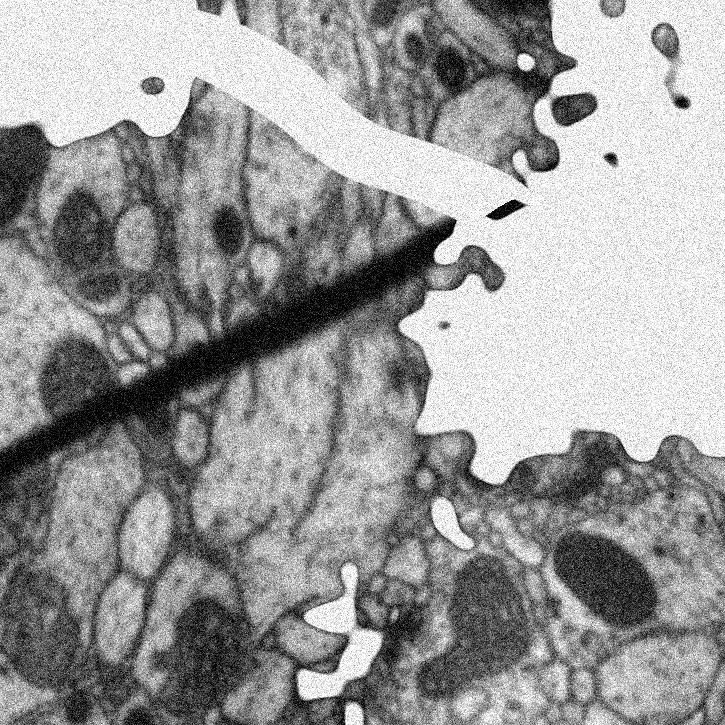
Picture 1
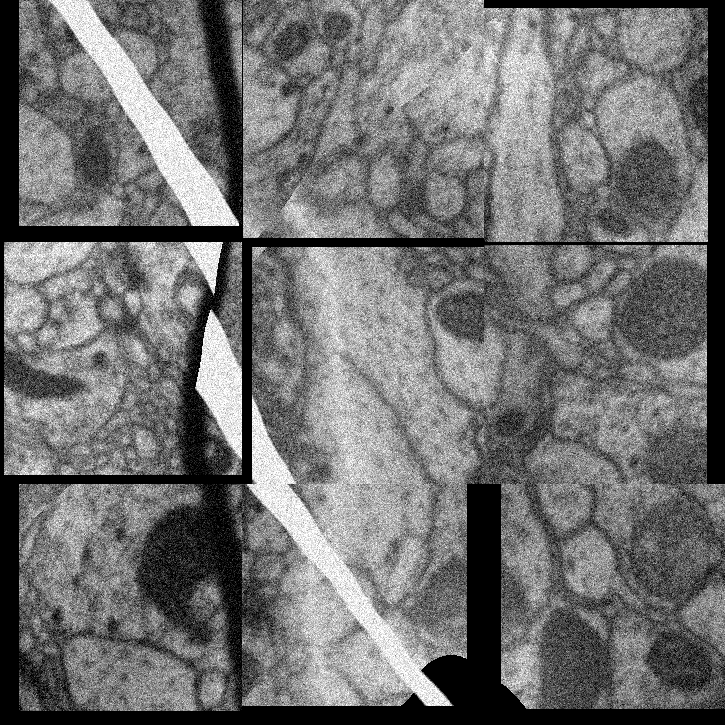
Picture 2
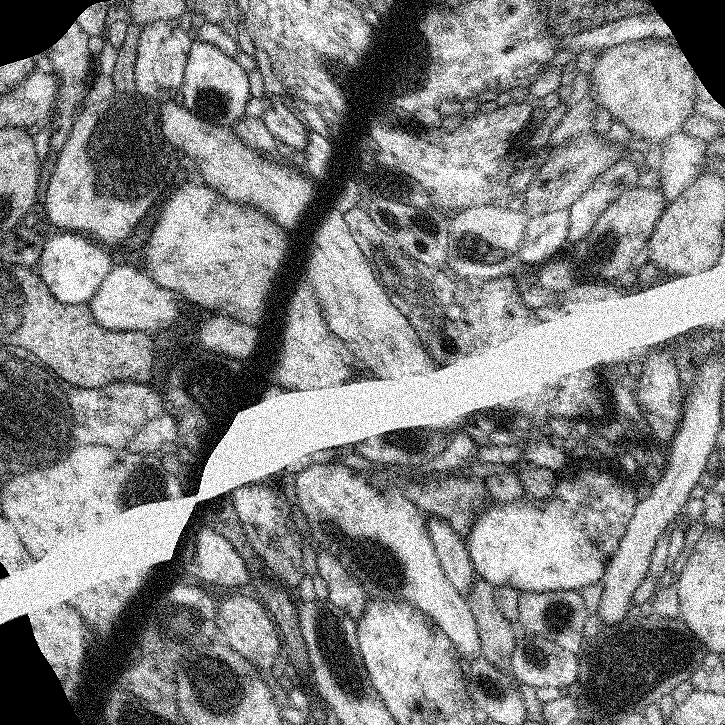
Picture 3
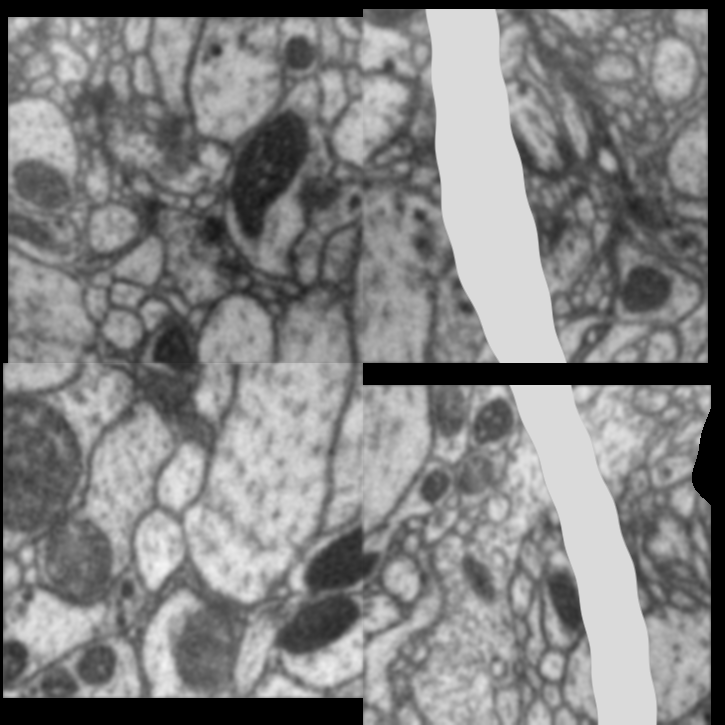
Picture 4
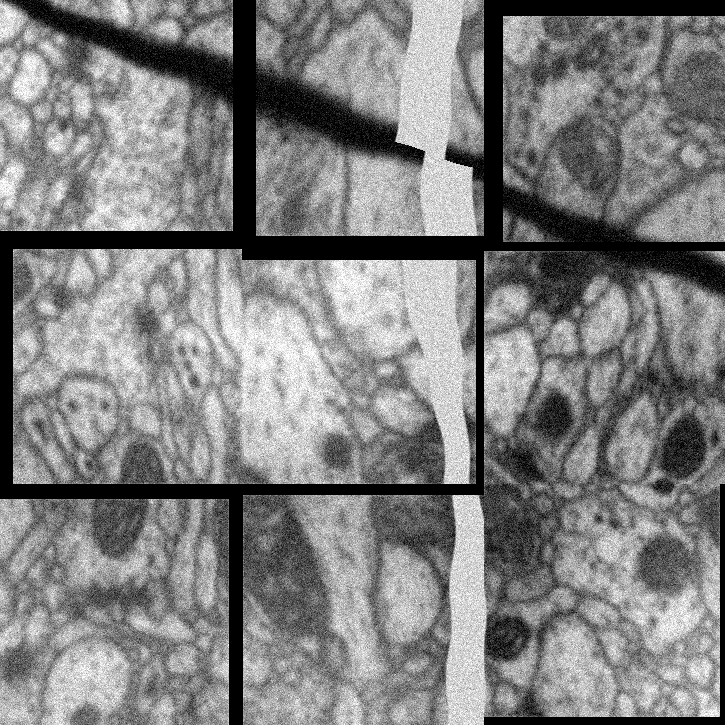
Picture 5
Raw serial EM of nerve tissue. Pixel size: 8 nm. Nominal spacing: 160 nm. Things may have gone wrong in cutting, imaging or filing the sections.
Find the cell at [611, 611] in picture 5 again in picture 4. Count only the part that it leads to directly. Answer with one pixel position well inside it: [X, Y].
[142, 83]

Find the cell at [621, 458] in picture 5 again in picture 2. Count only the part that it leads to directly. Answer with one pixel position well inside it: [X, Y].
[584, 157]

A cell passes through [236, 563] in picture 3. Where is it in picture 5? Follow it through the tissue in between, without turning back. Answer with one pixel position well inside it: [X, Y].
[580, 467]

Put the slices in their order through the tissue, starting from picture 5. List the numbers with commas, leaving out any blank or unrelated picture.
5, 4, 3, 1, 2

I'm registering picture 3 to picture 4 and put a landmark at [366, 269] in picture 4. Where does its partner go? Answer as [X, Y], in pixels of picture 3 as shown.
[387, 366]

